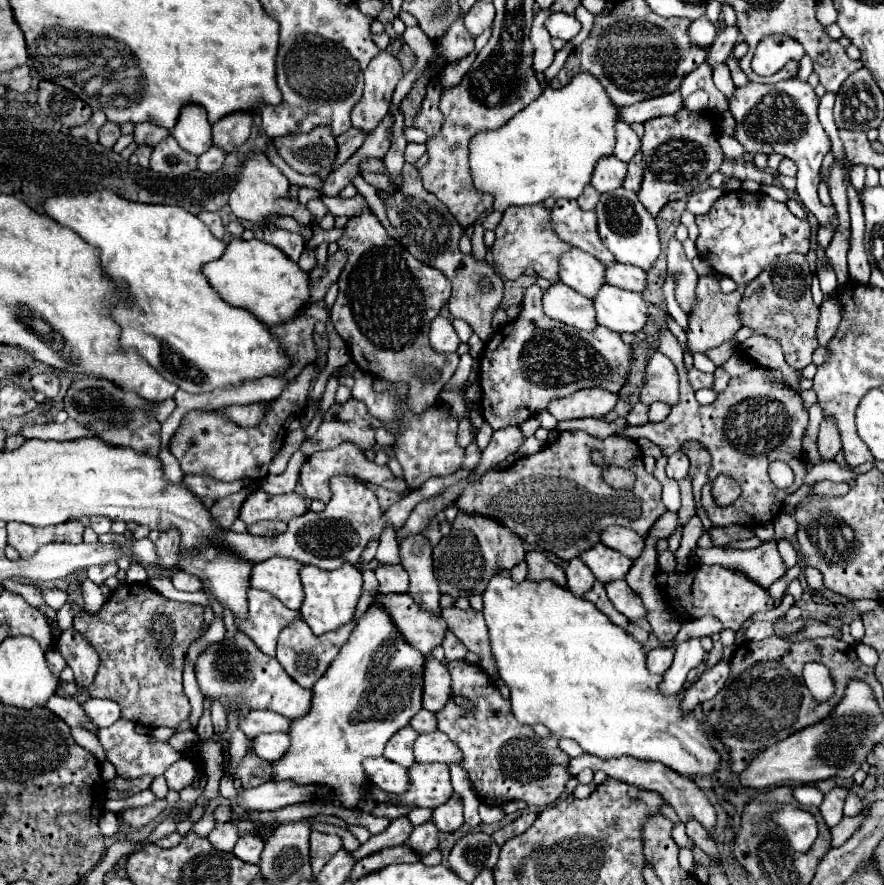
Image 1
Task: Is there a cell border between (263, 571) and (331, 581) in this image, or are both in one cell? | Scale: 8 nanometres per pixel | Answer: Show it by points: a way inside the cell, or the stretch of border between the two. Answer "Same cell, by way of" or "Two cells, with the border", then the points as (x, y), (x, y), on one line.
Two cells, with the border (300, 611), (302, 609), (305, 598), (305, 592), (300, 578), (300, 570), (303, 568), (303, 565)

